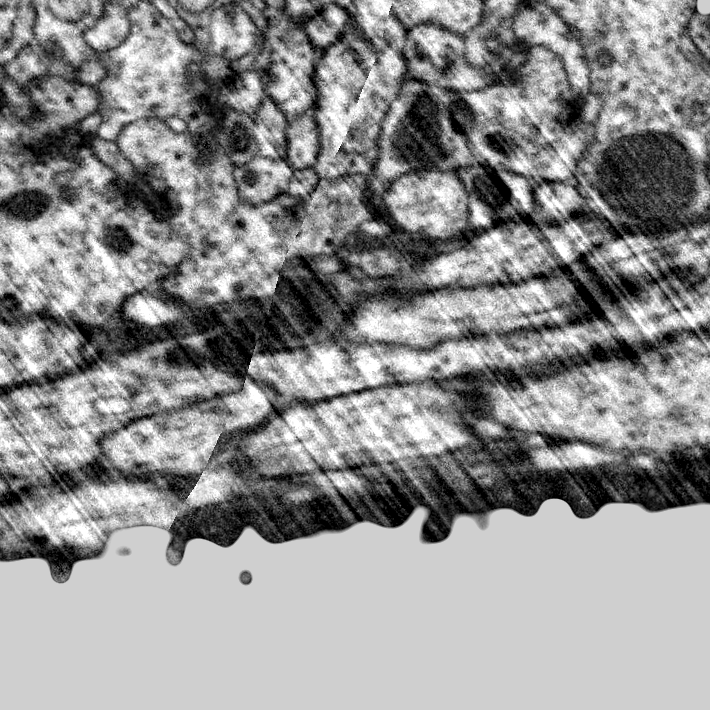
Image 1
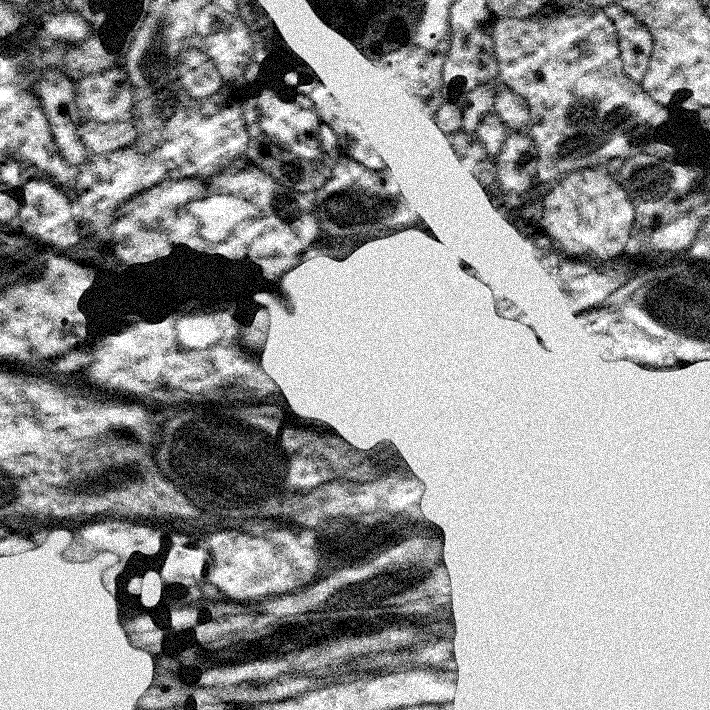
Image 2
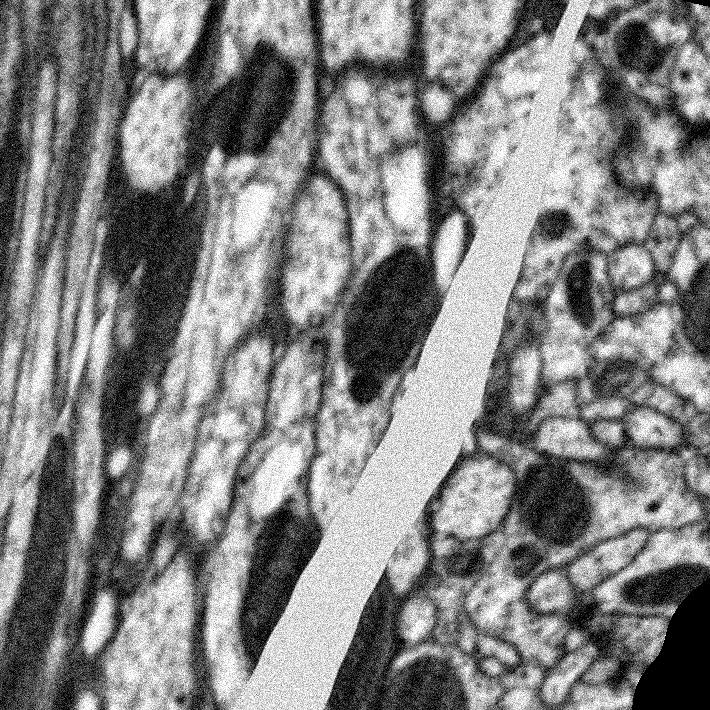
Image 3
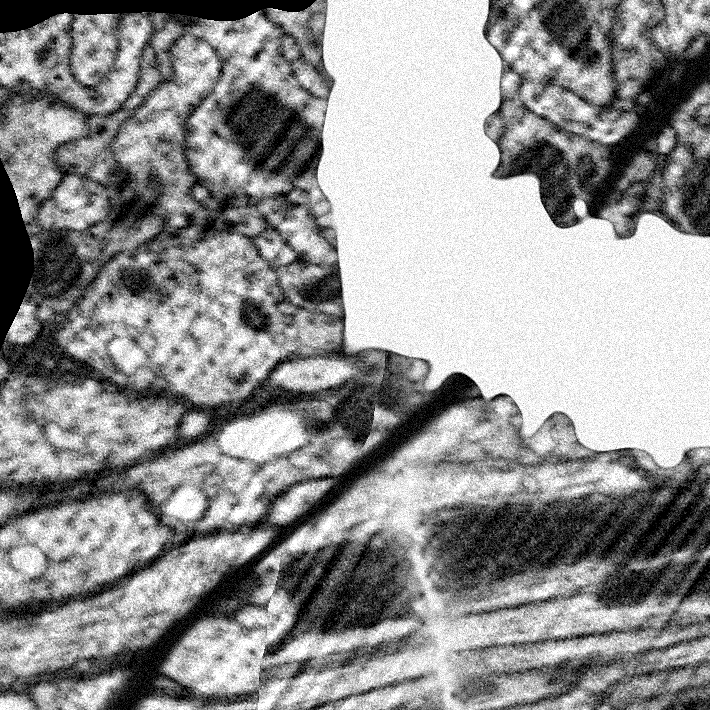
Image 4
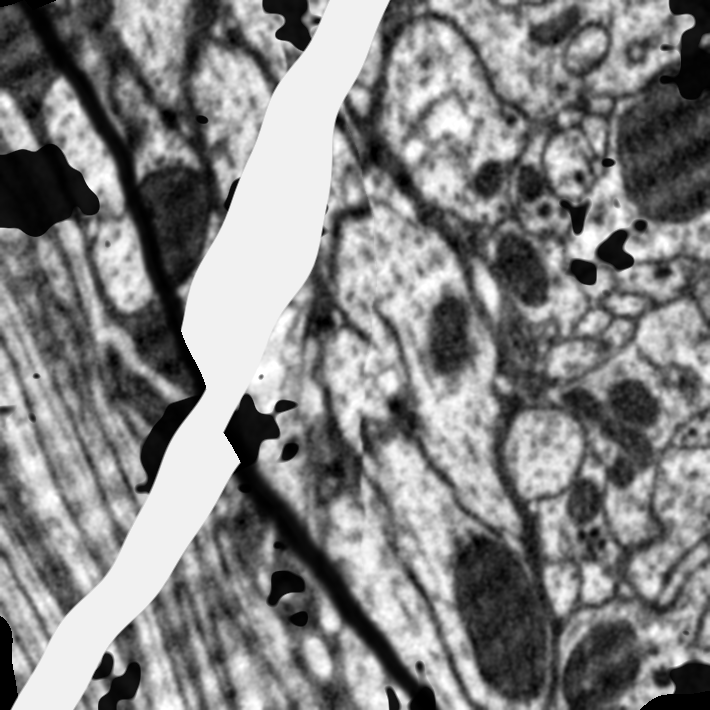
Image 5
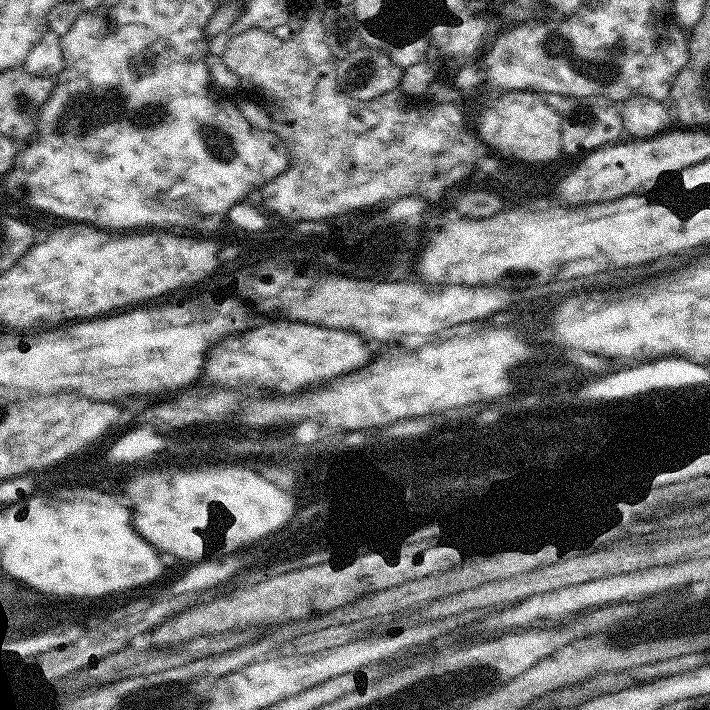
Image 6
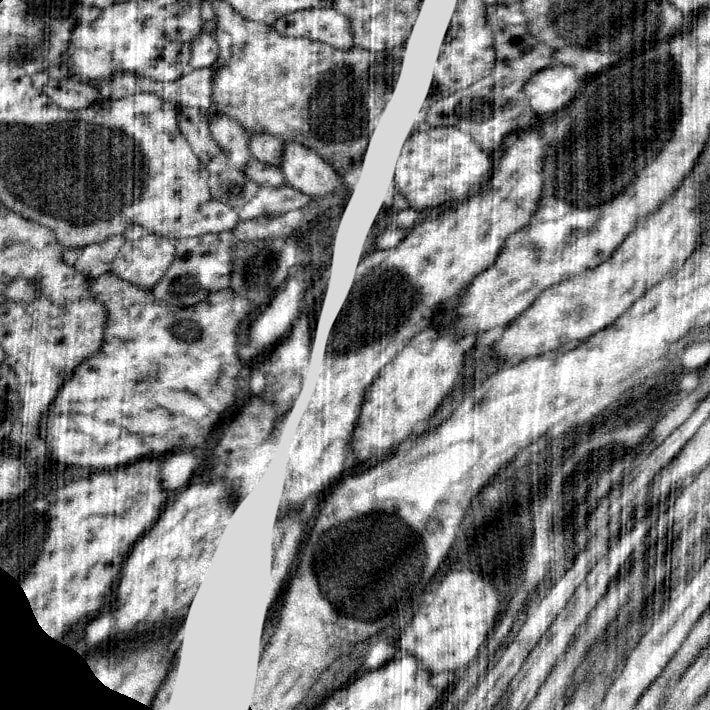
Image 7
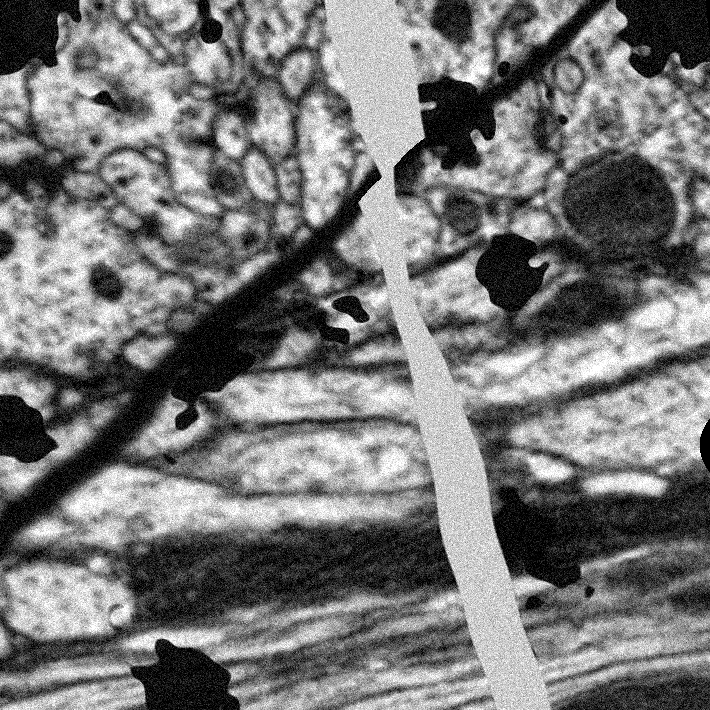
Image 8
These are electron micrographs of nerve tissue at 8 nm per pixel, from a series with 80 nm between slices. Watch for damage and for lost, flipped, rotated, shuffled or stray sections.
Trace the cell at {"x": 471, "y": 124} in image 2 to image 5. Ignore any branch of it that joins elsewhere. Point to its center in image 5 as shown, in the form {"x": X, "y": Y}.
{"x": 624, "y": 306}

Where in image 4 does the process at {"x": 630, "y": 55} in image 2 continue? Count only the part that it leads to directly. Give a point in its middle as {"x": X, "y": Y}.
{"x": 601, "y": 125}

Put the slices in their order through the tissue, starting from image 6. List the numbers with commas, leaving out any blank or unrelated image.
6, 1, 8, 4, 3, 7, 5, 2

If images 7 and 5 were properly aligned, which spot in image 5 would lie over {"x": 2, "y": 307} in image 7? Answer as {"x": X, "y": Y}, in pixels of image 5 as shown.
{"x": 583, "y": 18}

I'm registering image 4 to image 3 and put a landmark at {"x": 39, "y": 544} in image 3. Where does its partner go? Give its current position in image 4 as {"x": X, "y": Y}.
{"x": 709, "y": 583}

